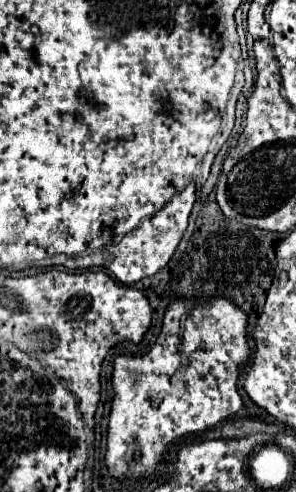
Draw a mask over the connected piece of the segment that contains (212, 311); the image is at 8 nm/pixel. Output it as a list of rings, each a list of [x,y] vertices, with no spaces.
[[[216,297],[198,306],[191,299],[172,301],[151,353],[143,357],[121,355],[115,361],[111,383],[117,395],[113,399],[109,415],[105,455],[107,465],[111,467],[119,459],[131,457],[137,439],[137,457],[133,457],[133,461],[141,461],[147,467],[157,467],[169,443],[187,433],[197,434],[213,429],[219,421],[235,415],[243,407],[235,383],[241,375],[241,365],[247,363],[247,357],[247,313],[243,313],[237,305],[229,303],[225,297]]]

